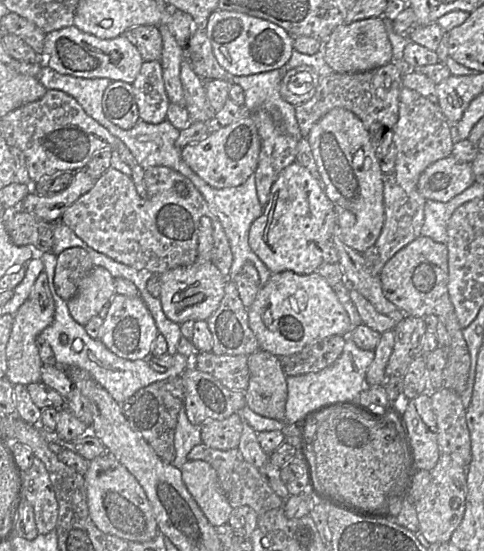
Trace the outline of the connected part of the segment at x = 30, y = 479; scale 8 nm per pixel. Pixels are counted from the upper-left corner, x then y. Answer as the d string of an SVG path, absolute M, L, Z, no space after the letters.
M34 457L31 466L22 471L22 476L21 498L33 507L38 533L47 534L56 526L58 502L46 467L41 460Z

